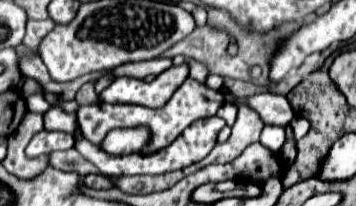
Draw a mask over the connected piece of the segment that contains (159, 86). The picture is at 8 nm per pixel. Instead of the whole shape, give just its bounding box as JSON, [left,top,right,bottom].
[99,64,189,108]

